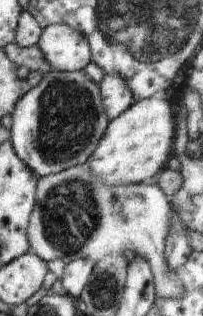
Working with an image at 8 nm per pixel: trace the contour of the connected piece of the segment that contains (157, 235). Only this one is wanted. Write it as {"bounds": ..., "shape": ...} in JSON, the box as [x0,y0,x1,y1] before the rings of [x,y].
{"bounds":[27,163,185,298],"shape":[[[86,163],[39,178],[35,198],[35,206],[27,225],[27,238],[30,251],[46,263],[60,259],[67,264],[80,258],[92,258],[97,262],[107,255],[122,254],[125,249],[131,249],[135,254],[144,256],[148,260],[157,297],[181,298],[185,294],[182,283],[171,276],[165,256],[165,239],[170,229],[173,206],[157,185],[130,183],[130,185],[107,186],[88,169]]]}

